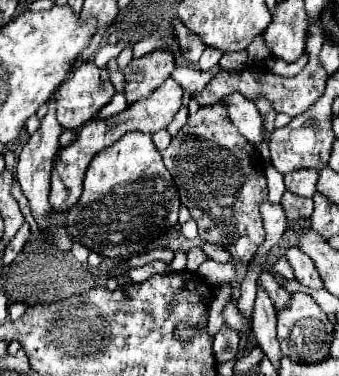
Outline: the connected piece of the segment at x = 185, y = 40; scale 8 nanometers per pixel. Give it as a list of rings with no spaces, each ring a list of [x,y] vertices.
[[[172,19],[172,21],[170,21],[170,27],[172,27],[174,37],[178,39],[180,51],[184,53],[186,61],[192,63],[192,65],[196,65],[198,59],[200,59],[200,55],[202,55],[202,51],[204,51],[204,45],[202,45],[200,37],[194,35],[194,33],[192,33],[182,21],[178,21],[178,19]]]

